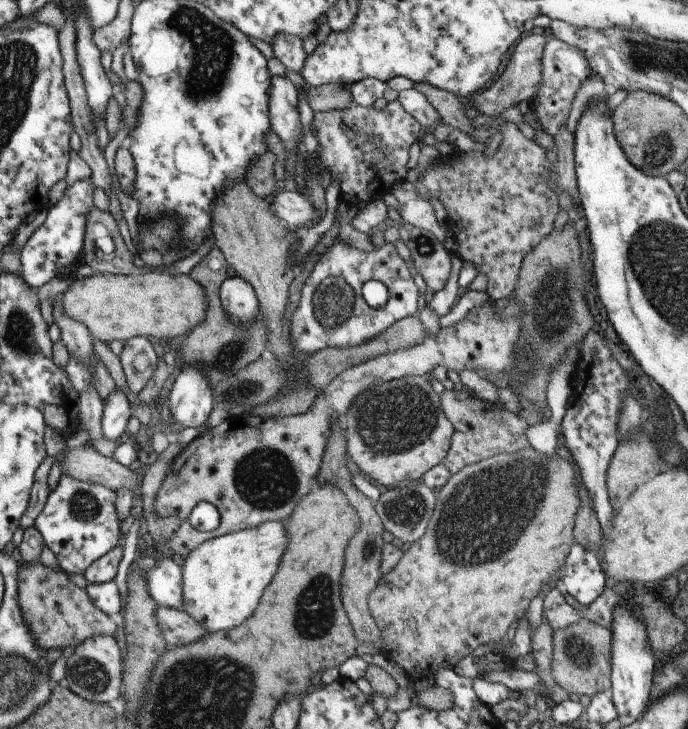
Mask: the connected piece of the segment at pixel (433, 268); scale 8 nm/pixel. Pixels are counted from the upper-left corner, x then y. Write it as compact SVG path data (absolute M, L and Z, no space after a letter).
M405 224L404 242L410 250L410 265L416 269L432 292L444 288L450 276L451 256L429 230Z

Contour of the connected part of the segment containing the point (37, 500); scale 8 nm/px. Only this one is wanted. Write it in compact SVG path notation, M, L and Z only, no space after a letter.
M46 455L40 466L36 469L34 475L34 484L31 490L26 512L22 515L19 526L26 531L30 527L34 527L35 518L42 512L45 502L47 501L50 488L48 487L48 474L55 461L55 457Z

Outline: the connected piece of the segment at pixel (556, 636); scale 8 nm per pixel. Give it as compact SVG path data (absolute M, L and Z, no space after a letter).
M579 620L561 629L553 629L553 661L551 665L555 681L571 696L587 694L592 698L596 693L611 690L611 630L594 621Z

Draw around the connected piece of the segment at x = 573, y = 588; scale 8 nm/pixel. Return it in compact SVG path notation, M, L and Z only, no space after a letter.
M574 542L563 564L560 585L564 592L589 605L604 592L606 579L596 554Z

